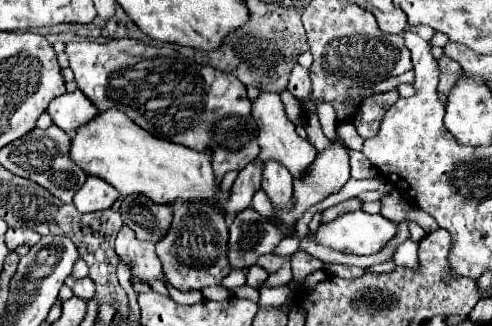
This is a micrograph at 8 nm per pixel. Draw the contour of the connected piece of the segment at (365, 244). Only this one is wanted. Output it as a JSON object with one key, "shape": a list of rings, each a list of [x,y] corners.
{"shape":[[[357,210],[357,212],[343,214],[343,216],[335,218],[333,222],[321,224],[315,230],[315,234],[309,234],[309,236],[313,236],[317,244],[327,246],[331,250],[337,250],[343,254],[355,254],[355,256],[363,256],[363,254],[369,256],[369,254],[379,252],[395,236],[395,230],[397,230],[397,224],[383,218],[381,214],[367,214],[363,210]]]}

